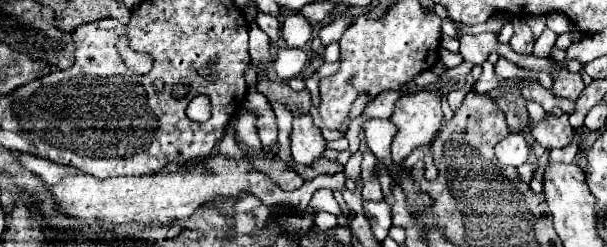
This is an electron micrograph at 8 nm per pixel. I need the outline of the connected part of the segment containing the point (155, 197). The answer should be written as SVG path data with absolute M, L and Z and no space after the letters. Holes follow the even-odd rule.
M210 156L198 164L194 172L176 172L168 176L118 176L98 180L90 174L78 172L74 176L64 178L60 184L52 186L52 194L58 198L58 206L62 212L82 218L92 228L116 230L122 224L142 222L142 224L170 224L174 218L188 218L194 210L206 202L212 202L220 196L238 196L240 192L250 192L258 196L264 204L273 206L286 204L292 210L305 211L313 196L320 188L341 191L345 186L345 174L322 174L311 181L304 182L298 190L286 192L280 190L268 176L258 174L246 162L226 160L224 156ZM200 166L208 168L208 174L200 174Z

